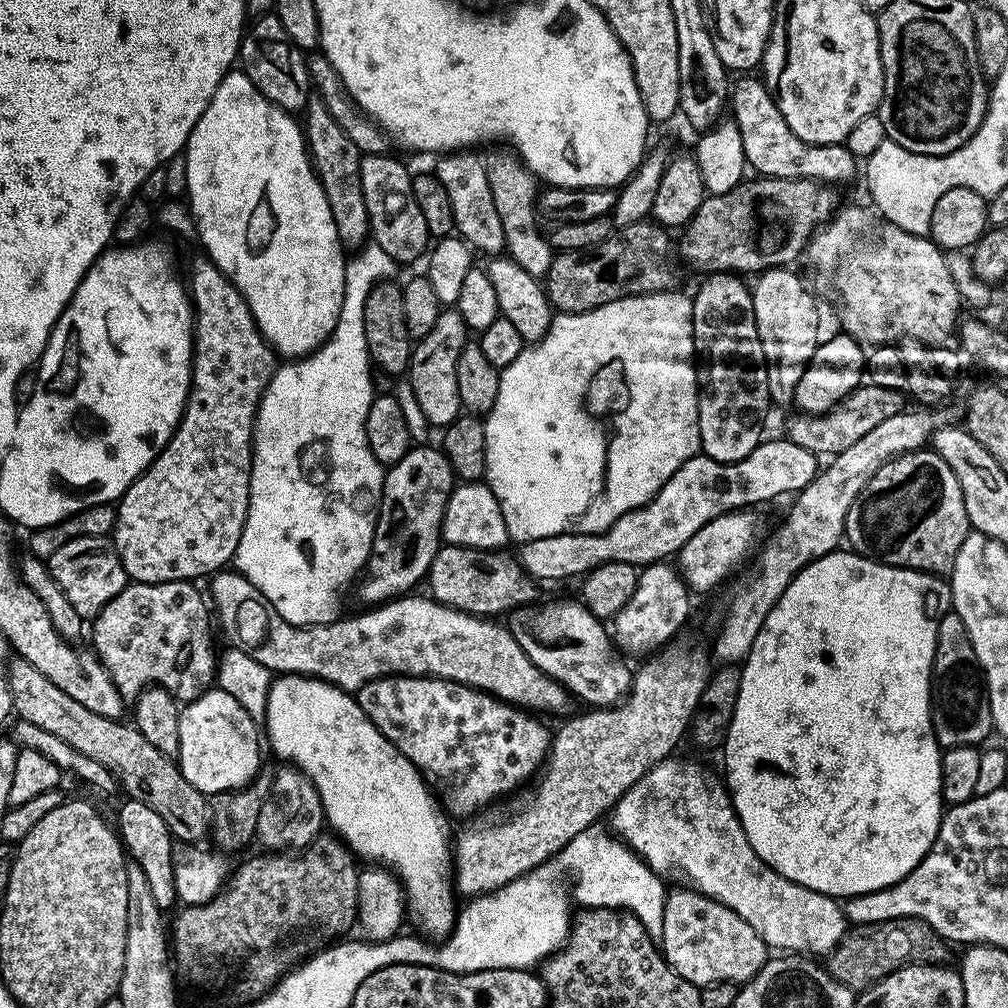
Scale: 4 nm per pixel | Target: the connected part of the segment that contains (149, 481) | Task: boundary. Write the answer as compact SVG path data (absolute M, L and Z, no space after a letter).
M207 258L196 260L192 264L192 273L186 276L186 288L190 293L192 311L194 313L194 355L192 358L192 391L188 394L188 401L184 404L184 413L176 432L170 442L156 456L156 461L149 466L137 480L125 490L118 501L116 509L116 527L114 529L114 543L116 553L120 555L122 566L126 570L129 581L138 584L161 584L171 580L195 581L196 576L207 577L225 567L224 564L233 559L238 550L238 542L242 538L244 523L248 517L248 499L250 498L250 474L252 473L252 431L256 425L256 412L260 409L260 400L264 396L266 386L278 367L278 356L271 344L260 333L260 327L252 317L252 311L244 300L243 294L224 275L217 264Z

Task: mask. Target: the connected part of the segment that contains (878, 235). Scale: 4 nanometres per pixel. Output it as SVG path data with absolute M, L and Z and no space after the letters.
M841 207L808 239L806 260L812 263L821 286L829 288L840 303L839 327L864 346L896 344L905 338L920 340L929 346L947 345L957 335L962 320L962 301L951 280L947 255L928 236L910 234L868 208Z

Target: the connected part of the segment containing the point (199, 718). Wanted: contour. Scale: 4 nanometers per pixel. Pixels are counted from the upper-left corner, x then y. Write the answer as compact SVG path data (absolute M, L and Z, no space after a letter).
M219 686L205 690L196 700L187 701L180 709L178 722L178 763L186 782L205 794L247 788L261 771L262 732L256 728L258 722L243 709L242 703Z

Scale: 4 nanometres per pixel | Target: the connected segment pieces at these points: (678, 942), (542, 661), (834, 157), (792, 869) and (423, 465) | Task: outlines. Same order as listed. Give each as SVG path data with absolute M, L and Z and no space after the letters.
M691 886L683 887L673 892L671 889L664 898L662 934L658 938L664 959L679 976L686 978L686 982L697 986L740 986L751 980L770 956L764 939L756 933L754 926L750 926L750 922L746 922L746 918L738 918L734 910Z
M576 598L561 604L548 604L537 612L525 606L511 613L510 631L522 650L540 672L559 681L569 693L581 696L593 709L611 708L620 703L632 688L633 669L612 660L613 641L605 625Z
M752 74L737 79L730 92L730 110L732 108L734 119L741 131L742 146L745 150L747 167L752 168L753 173L764 178L777 176L778 178L794 178L795 180L819 180L833 186L839 185L839 180L852 180L856 176L856 156L844 144L807 144L786 126L786 118L778 110L778 106L772 101L772 95L768 93L768 87L764 85L763 79L752 77Z
M837 550L807 564L790 586L786 586L770 614L766 614L766 622L740 668L738 702L734 706L728 737L722 745L722 776L736 817L750 846L754 846L754 854L778 874L790 878L790 882L798 882L833 898L861 896L897 884L931 850L940 829L940 819L946 811L940 765L942 749L932 729L932 663L938 622L951 608L952 586L947 579L913 568L895 568L859 552Z
M413 446L406 458L401 458L385 471L372 549L355 585L356 596L364 603L361 605L379 606L411 593L415 589L412 587L427 577L434 554L442 546L440 527L446 502L457 483L454 470L440 446Z

